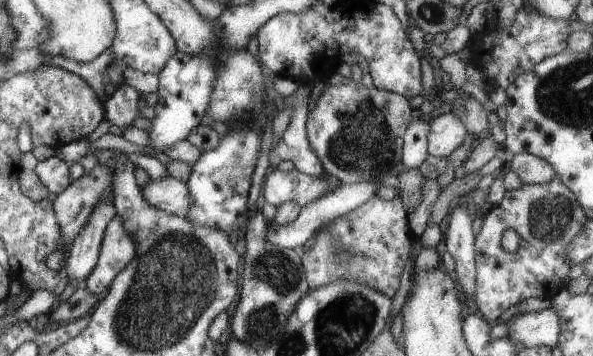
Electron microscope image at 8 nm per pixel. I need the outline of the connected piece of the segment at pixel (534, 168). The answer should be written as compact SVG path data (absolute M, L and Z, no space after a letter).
M526 152L506 155L504 167L516 174L522 184L546 183L556 177L553 167L545 159Z

